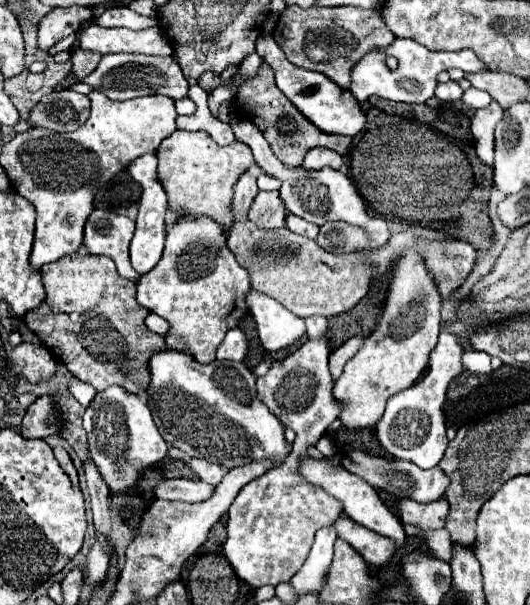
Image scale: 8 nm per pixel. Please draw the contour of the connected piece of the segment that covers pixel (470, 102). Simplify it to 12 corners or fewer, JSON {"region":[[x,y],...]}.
{"region":[[467,88],[461,102],[469,108],[481,108],[491,96],[479,88]]}

